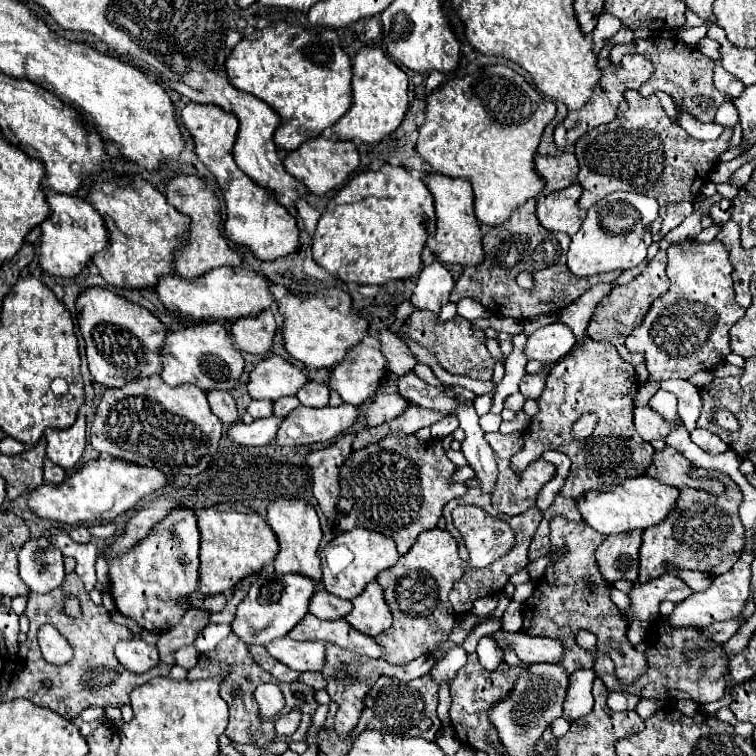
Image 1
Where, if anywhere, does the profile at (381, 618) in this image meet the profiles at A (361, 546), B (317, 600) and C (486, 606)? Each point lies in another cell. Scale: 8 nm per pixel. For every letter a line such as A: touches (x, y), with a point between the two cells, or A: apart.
A: touches (363, 589)
B: touches (350, 610)
C: apart

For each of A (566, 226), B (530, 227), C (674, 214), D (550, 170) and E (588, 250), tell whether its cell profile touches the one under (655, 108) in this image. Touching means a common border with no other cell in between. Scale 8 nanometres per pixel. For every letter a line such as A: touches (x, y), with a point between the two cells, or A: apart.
A: touches (580, 196)
B: apart
C: touches (676, 202)
D: touches (577, 162)
E: touches (626, 191)

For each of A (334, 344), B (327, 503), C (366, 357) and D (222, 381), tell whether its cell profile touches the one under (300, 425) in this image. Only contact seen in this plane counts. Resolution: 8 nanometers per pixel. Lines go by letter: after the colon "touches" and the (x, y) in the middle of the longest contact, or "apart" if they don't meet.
A: apart
B: touches (338, 436)
C: touches (352, 404)
D: apart

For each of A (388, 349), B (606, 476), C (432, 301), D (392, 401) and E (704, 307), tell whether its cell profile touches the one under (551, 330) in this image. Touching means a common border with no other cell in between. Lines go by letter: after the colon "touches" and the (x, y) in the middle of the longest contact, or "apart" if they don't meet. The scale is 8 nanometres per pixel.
A: apart
B: touches (564, 356)
C: apart
D: apart
E: apart

